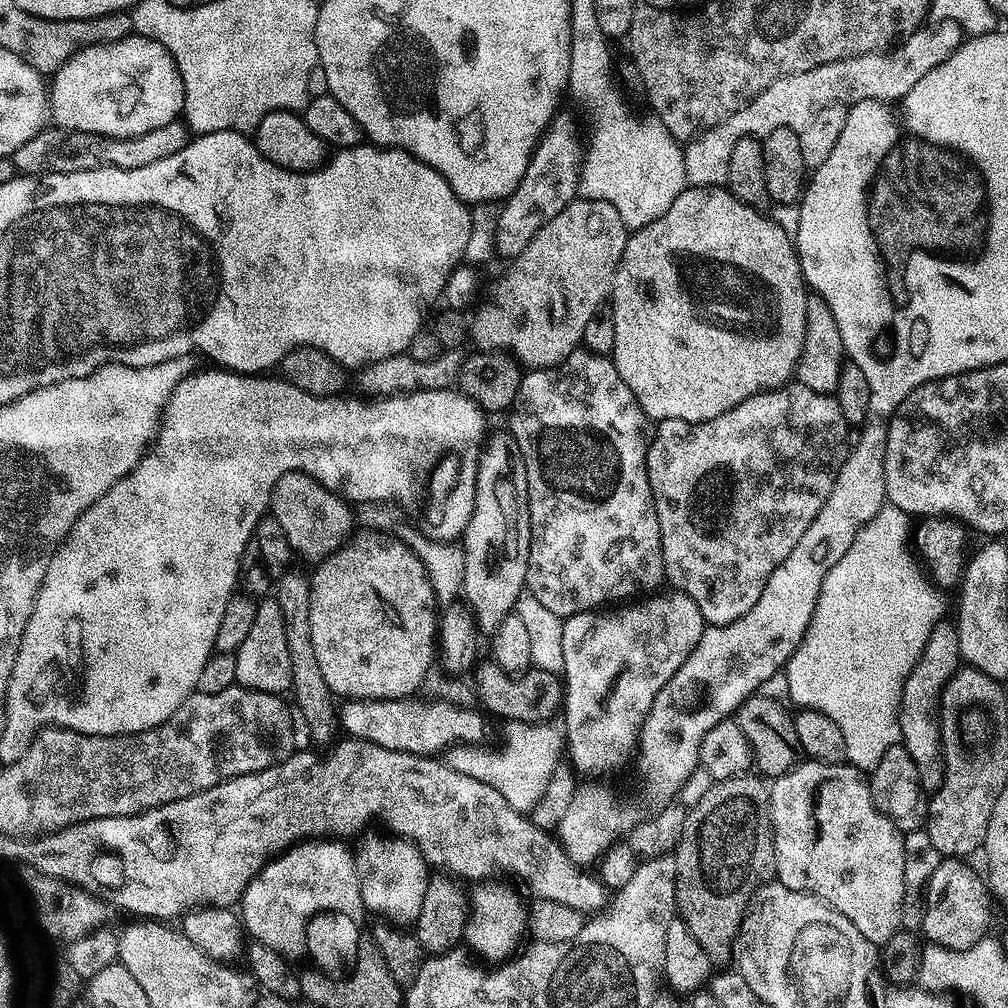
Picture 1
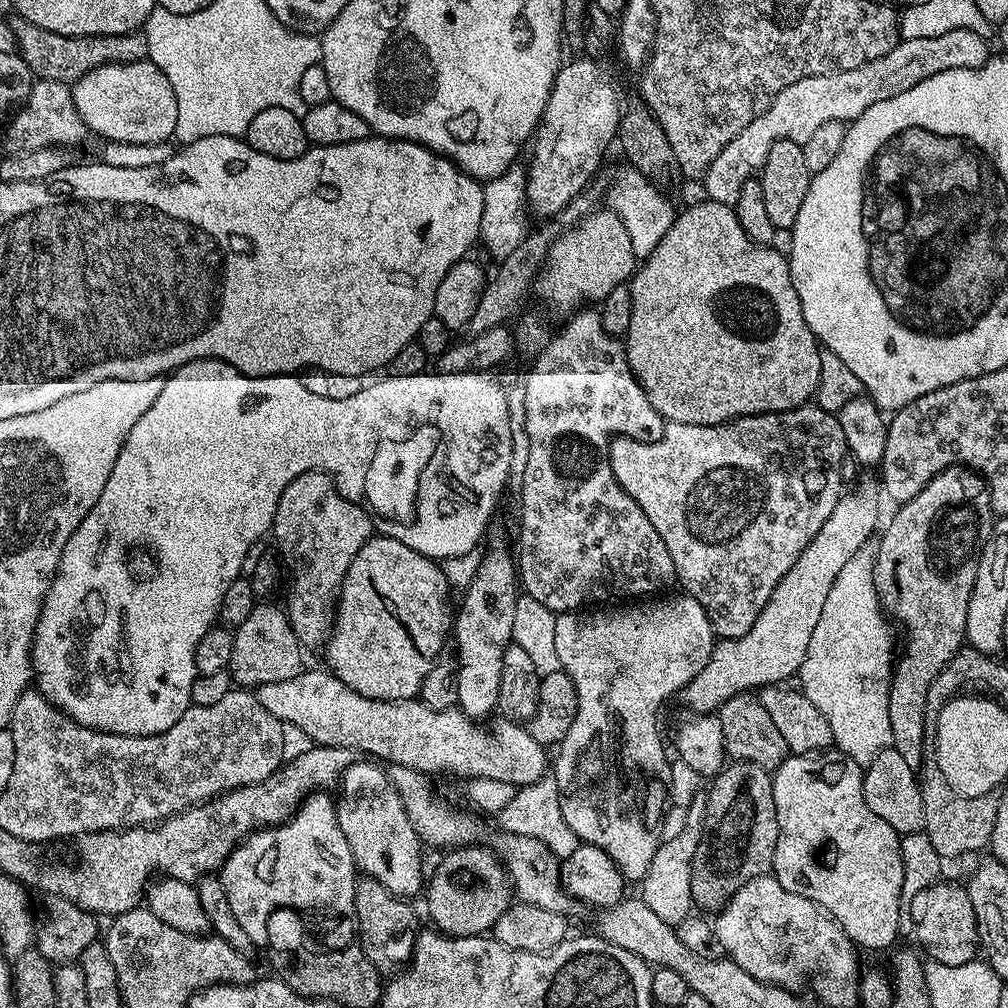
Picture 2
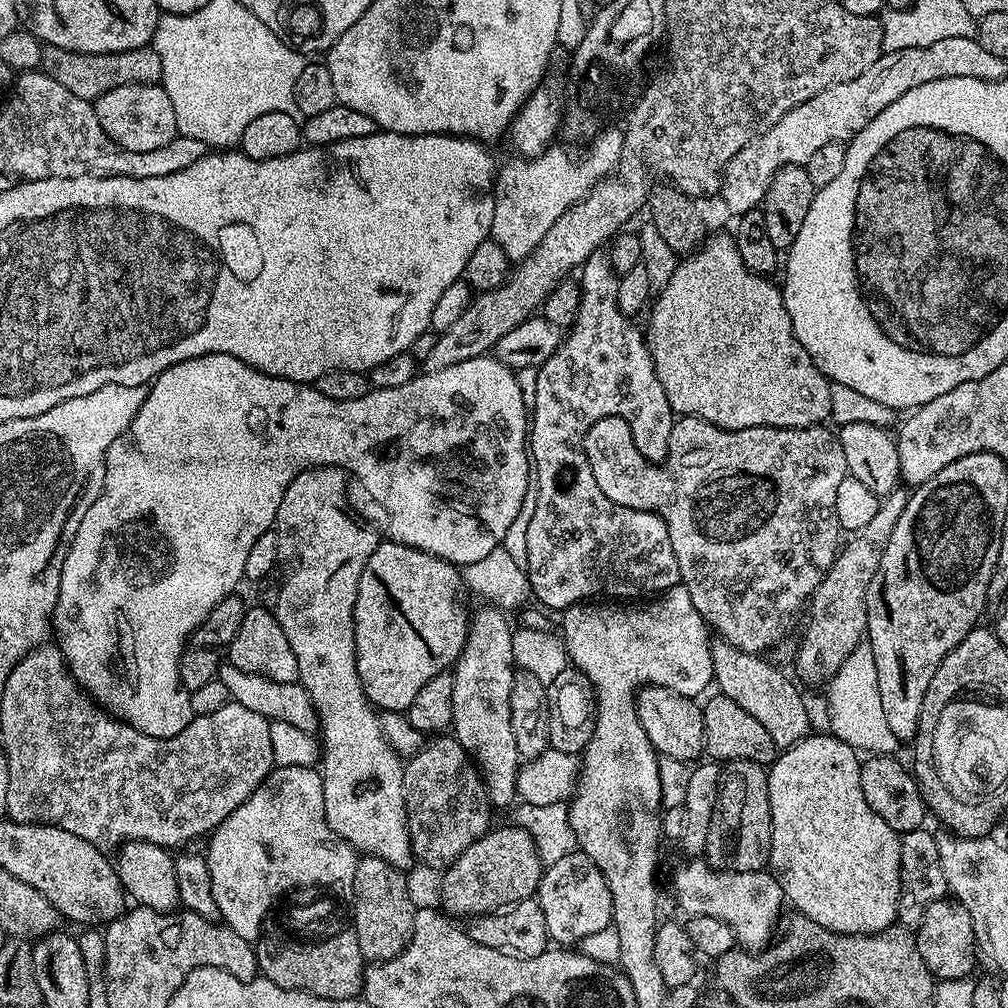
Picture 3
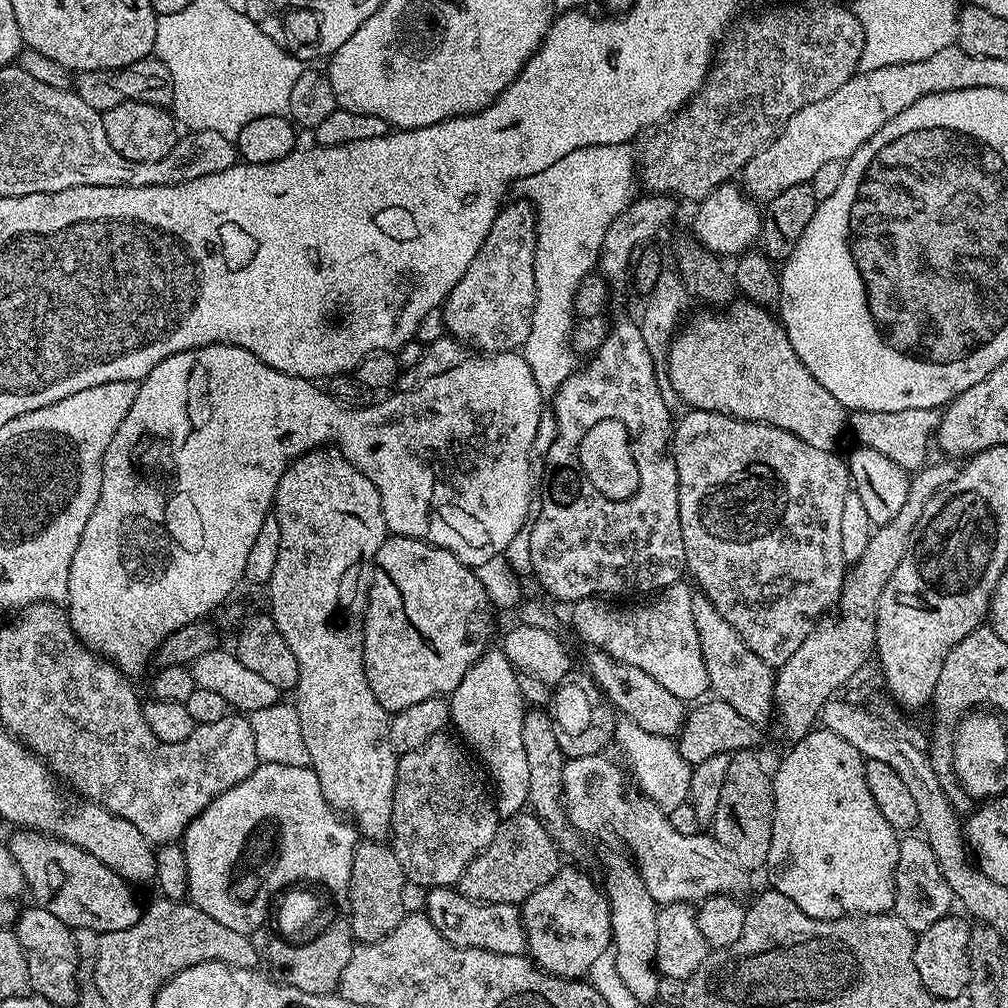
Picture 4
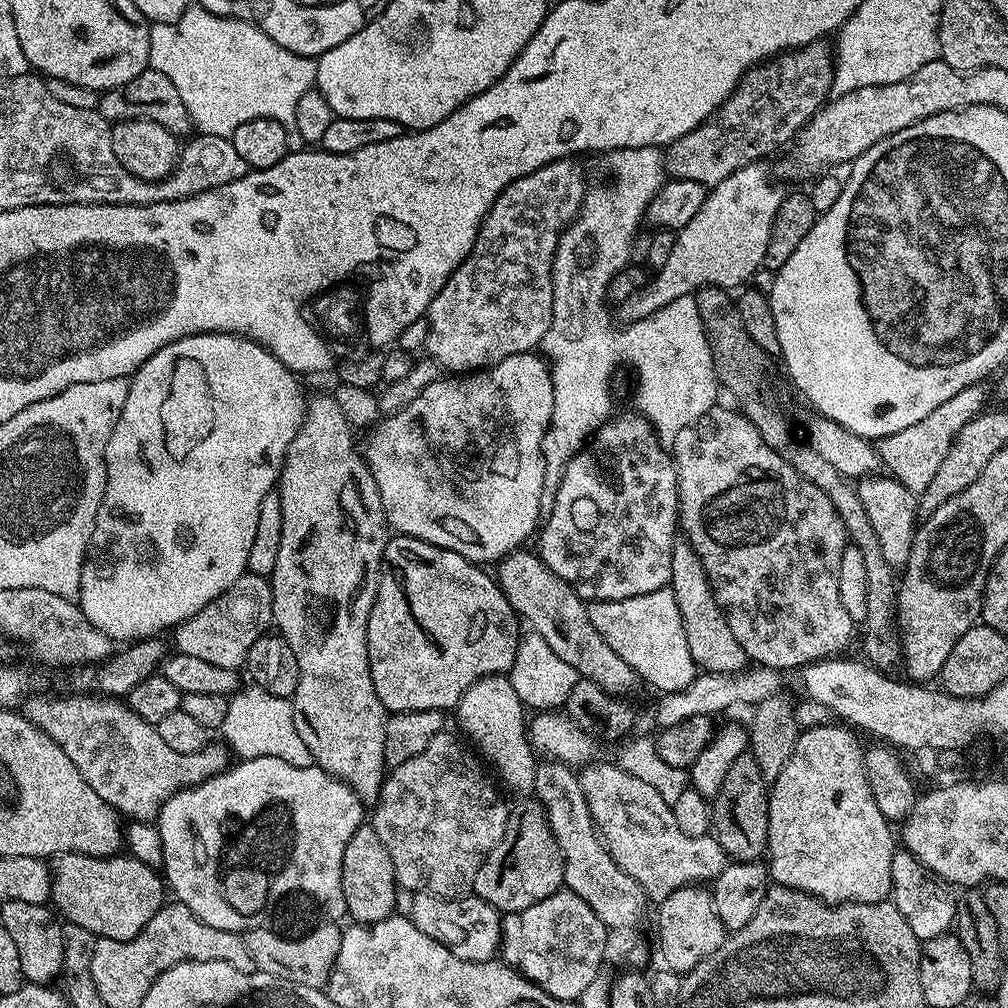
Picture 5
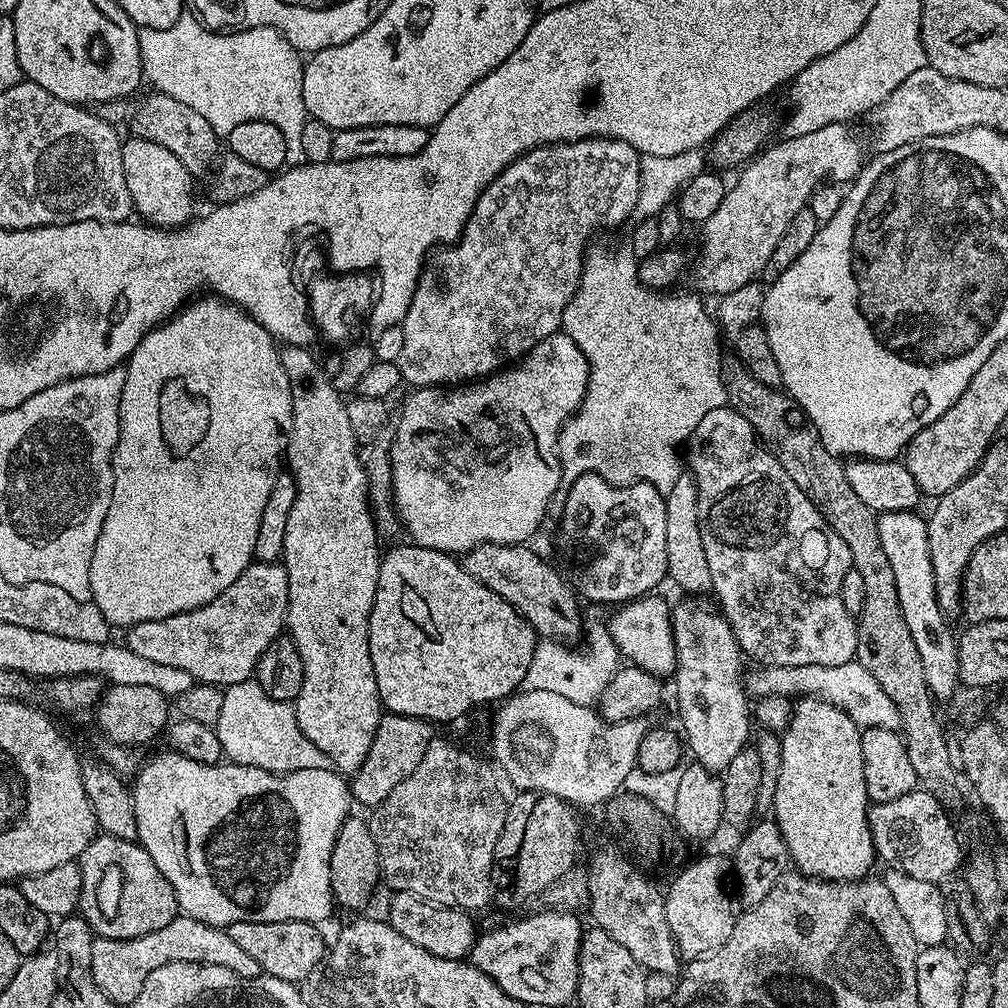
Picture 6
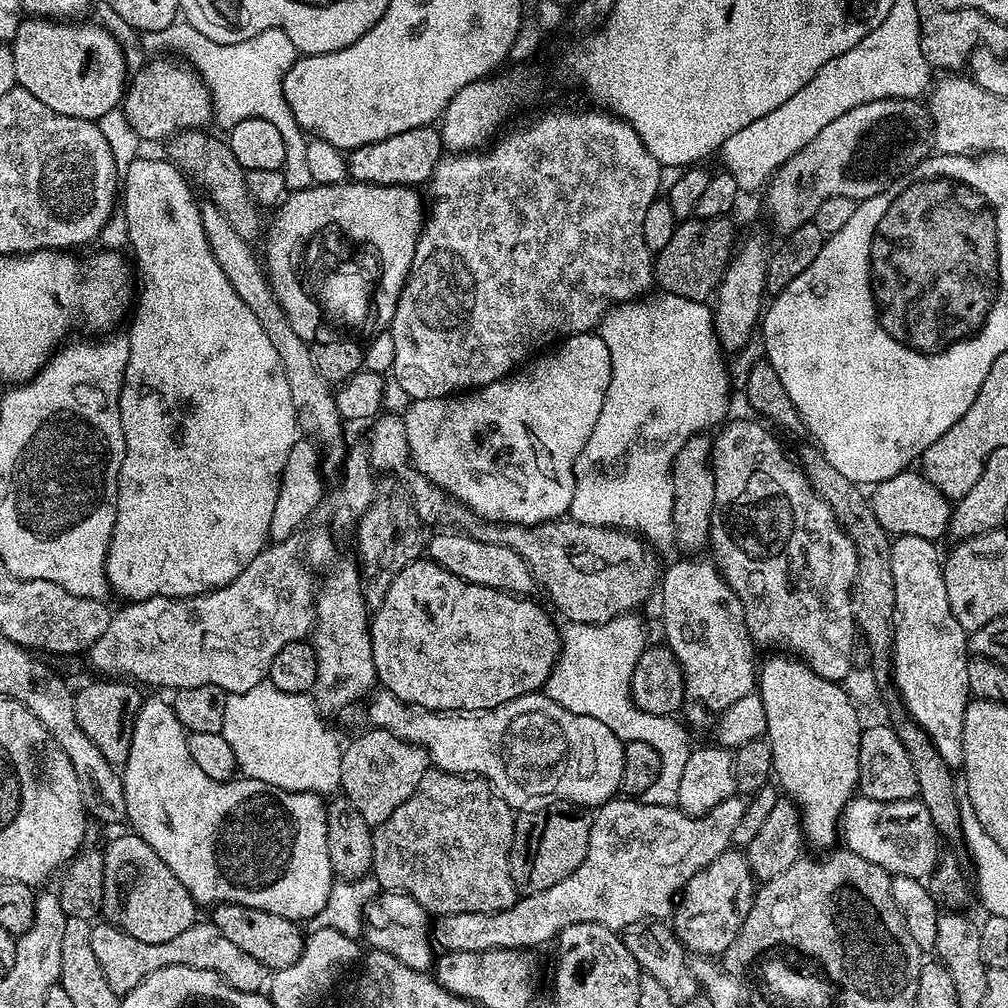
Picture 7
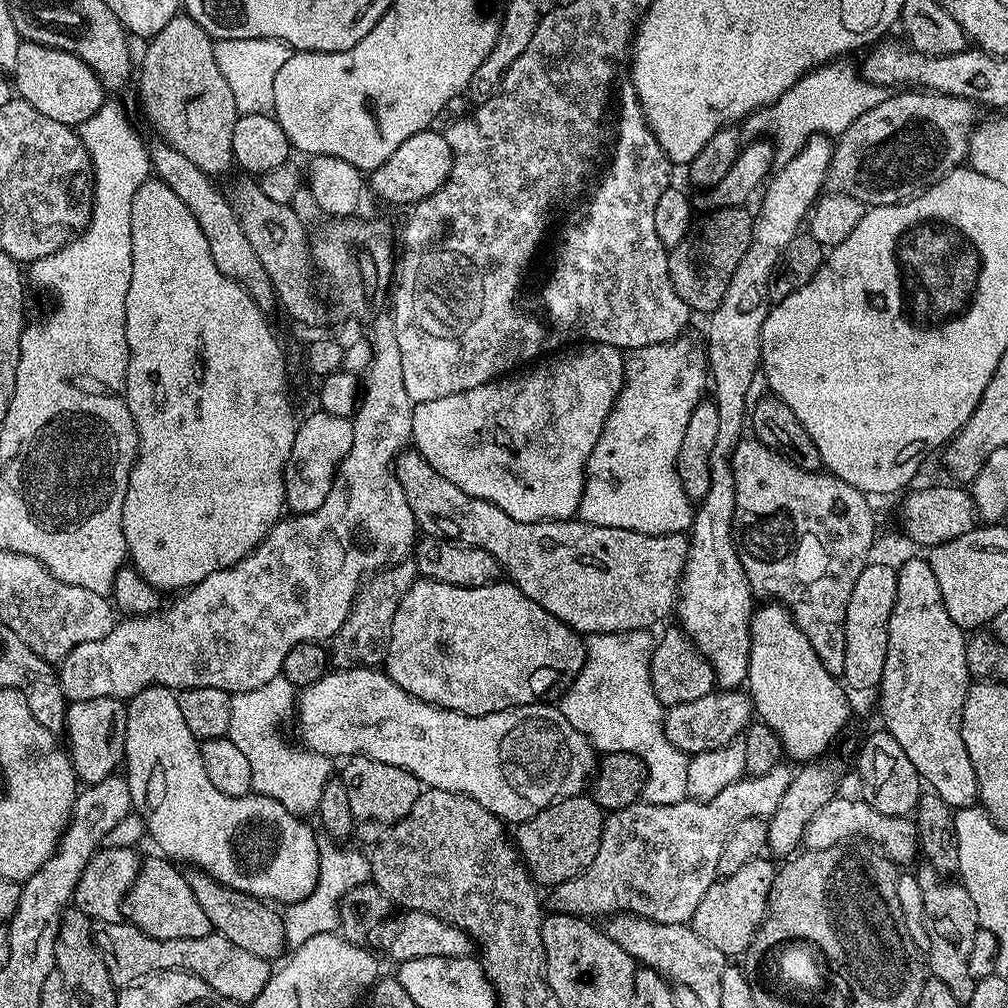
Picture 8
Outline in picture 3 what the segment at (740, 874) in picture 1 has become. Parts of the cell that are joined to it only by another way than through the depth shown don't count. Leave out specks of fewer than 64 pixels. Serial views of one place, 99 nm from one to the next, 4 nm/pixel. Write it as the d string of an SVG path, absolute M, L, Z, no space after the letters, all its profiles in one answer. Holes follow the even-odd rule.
M733 760L720 777L720 793L703 855L717 872L763 872L768 868L771 845L772 807L765 765Z

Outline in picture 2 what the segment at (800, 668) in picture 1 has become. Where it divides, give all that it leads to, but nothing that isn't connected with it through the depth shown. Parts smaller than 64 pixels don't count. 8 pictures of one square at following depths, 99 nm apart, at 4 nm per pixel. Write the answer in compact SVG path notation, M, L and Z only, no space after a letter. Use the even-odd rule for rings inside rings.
M865 546L854 554L854 558L850 558L850 562L846 562L846 566L842 566L842 574L834 578L834 586L830 586L826 606L822 606L822 618L818 618L818 626L814 626L810 650L806 650L806 658L798 673L799 691L810 698L810 702L814 702L814 706L818 706L822 714L826 714L826 722L830 722L833 745L861 766L868 765L874 758L878 758L882 750L892 747L890 682L894 652L892 656L891 627L893 625L886 619L884 606L876 592L874 552L871 547Z

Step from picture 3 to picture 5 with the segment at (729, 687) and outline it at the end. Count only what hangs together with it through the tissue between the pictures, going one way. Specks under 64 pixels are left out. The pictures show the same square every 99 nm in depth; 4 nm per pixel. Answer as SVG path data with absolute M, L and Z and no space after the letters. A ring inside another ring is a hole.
M677 539L670 554L670 570L672 571L670 587L674 598L678 598L678 614L682 614L682 630L686 630L686 642L690 645L690 654L697 669L704 672L743 672L749 663L748 655L742 650L738 638L734 638L734 630L730 630L724 611L716 601L712 584L708 581L708 575L702 566L702 558L698 558L698 554L687 539Z

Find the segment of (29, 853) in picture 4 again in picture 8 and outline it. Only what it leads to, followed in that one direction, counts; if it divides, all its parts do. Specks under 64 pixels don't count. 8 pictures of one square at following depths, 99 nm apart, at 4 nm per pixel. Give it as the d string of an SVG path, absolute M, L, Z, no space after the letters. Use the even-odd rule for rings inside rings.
M167 858L144 860L132 889L124 900L126 916L131 923L143 930L150 938L206 938L213 935L210 918L198 906L194 890L190 890L187 875L173 861Z

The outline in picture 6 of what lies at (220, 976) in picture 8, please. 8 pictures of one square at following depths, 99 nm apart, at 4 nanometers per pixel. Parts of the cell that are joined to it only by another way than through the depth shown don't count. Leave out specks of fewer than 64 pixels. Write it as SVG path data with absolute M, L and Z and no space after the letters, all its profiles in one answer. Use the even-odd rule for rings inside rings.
M178 914L170 926L162 926L162 930L154 930L150 934L142 934L133 940L105 940L96 938L92 941L90 966L94 974L94 982L98 982L98 990L110 998L117 1006L126 1006L142 994L142 986L158 966L166 966L170 962L194 962L195 964L213 964L226 966L226 970L234 970L242 978L254 978L261 975L258 962L241 950L230 938L227 930L215 928L206 922L198 922L194 918Z

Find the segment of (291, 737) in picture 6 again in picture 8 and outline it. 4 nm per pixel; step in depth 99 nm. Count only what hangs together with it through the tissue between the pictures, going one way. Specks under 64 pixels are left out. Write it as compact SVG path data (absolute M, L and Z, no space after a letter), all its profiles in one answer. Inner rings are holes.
M283 674L270 678L270 682L266 682L266 686L258 686L254 690L235 693L230 706L230 726L227 737L234 742L234 746L238 746L238 750L242 750L242 754L246 754L246 759L250 761L252 792L266 798L274 798L274 802L282 802L282 806L286 806L286 810L290 810L295 816L303 817L315 813L318 802L321 801L322 792L325 790L325 784L332 778L333 761L331 757L320 755L300 746L291 748L276 733L280 728L280 723L291 712L293 715L297 704L298 689Z

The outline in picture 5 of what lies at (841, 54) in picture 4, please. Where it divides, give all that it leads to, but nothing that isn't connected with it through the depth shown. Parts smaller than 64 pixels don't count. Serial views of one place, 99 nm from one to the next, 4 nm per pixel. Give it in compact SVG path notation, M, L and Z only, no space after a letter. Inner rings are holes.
M827 39L815 40L804 48L781 52L779 56L771 57L749 70L727 102L713 113L711 119L702 121L693 132L667 145L664 152L667 175L678 180L693 180L711 186L722 182L722 178L730 178L730 174L734 174L734 170L742 170L742 166L763 161L763 156L778 151L788 139L789 143L812 119L813 114L824 107L832 92L834 48L828 43Z

